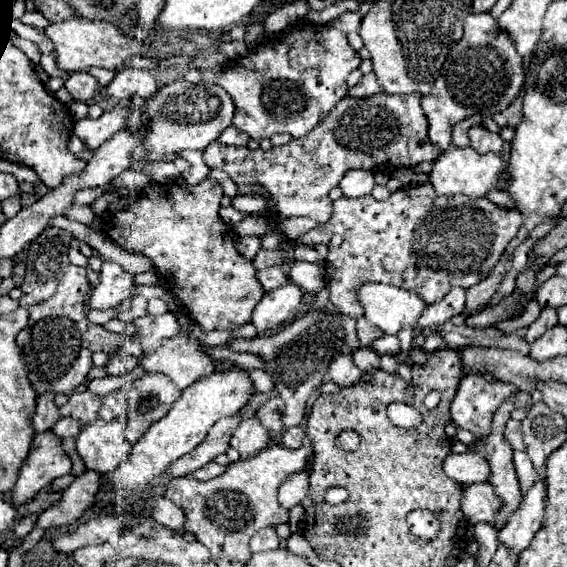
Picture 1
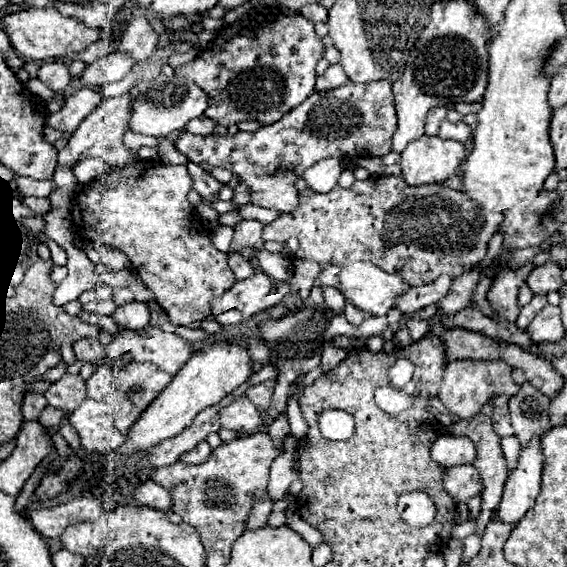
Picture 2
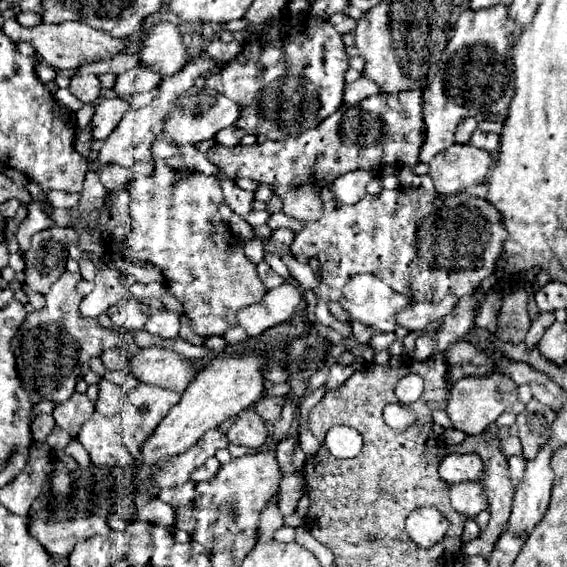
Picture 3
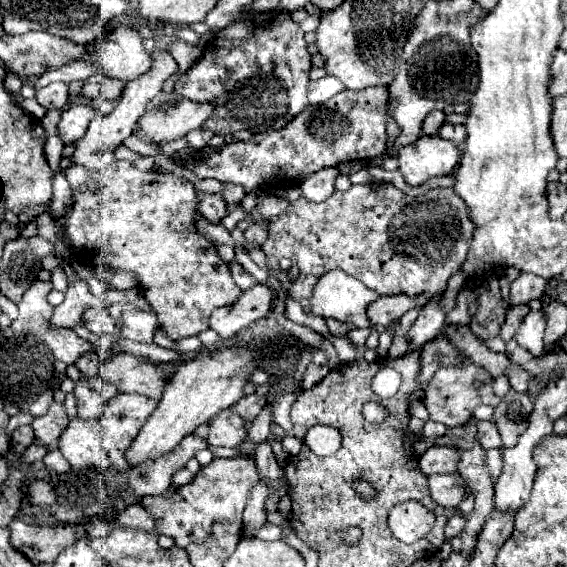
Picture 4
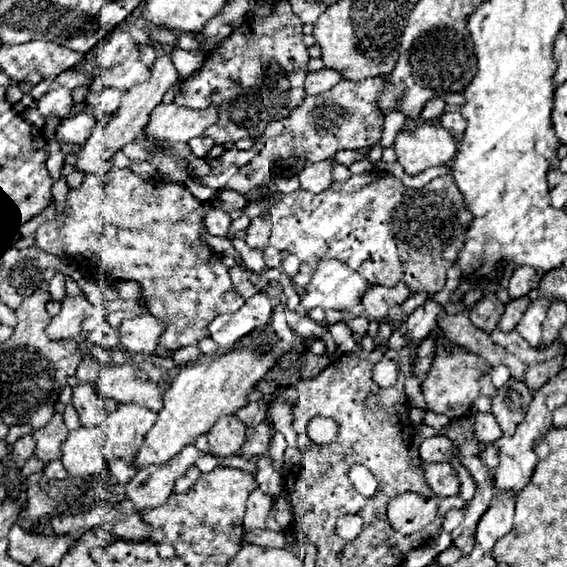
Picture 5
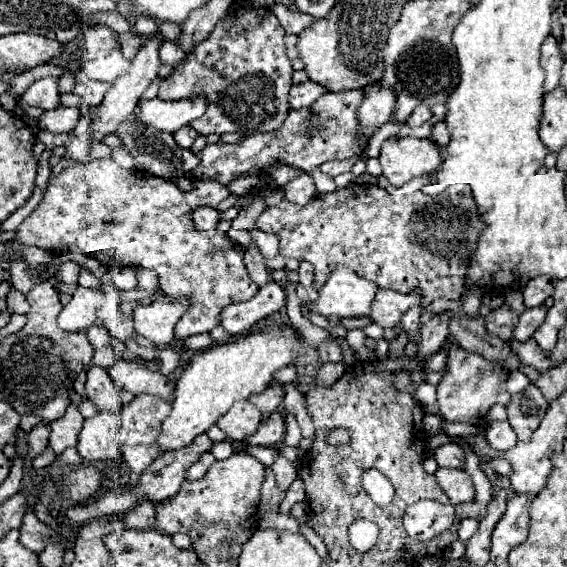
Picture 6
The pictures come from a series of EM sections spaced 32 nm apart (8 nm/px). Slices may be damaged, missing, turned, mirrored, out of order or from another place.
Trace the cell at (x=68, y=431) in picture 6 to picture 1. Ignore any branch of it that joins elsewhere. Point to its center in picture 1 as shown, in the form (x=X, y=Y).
(x=85, y=407)

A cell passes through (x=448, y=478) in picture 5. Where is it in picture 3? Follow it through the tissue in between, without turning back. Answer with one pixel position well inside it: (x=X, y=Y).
(x=469, y=498)

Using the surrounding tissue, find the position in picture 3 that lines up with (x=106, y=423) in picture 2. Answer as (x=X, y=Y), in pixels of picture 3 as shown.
(x=114, y=442)

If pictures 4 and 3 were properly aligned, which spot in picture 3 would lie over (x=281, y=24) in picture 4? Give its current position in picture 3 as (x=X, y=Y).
(x=318, y=24)

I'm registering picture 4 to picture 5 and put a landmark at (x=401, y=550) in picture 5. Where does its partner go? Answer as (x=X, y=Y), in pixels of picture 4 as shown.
(x=402, y=560)

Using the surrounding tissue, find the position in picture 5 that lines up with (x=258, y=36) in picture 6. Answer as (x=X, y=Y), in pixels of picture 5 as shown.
(x=272, y=24)

